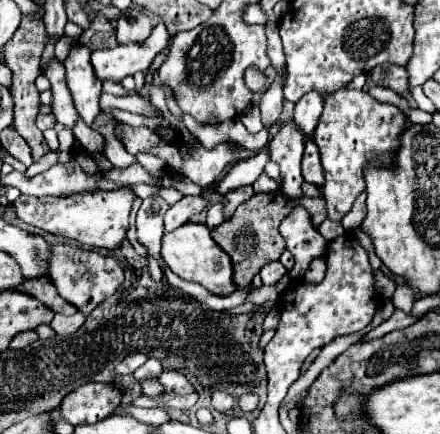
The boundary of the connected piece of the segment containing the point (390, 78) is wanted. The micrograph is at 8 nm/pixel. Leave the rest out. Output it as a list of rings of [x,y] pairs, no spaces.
[[[385,63],[369,71],[371,85],[369,87],[387,87],[399,93],[409,103],[411,109],[418,109],[418,105],[409,93],[408,73],[404,66]]]

